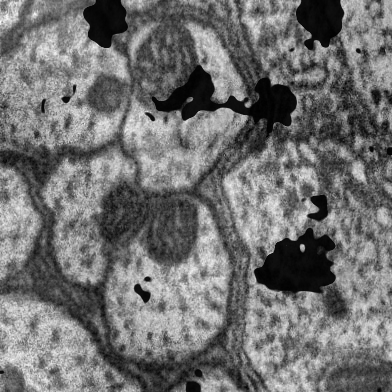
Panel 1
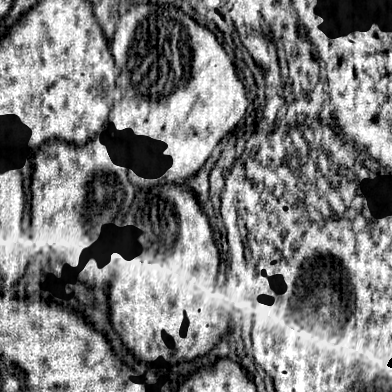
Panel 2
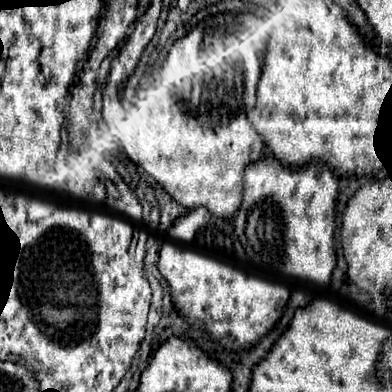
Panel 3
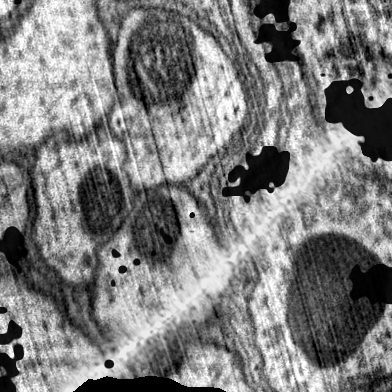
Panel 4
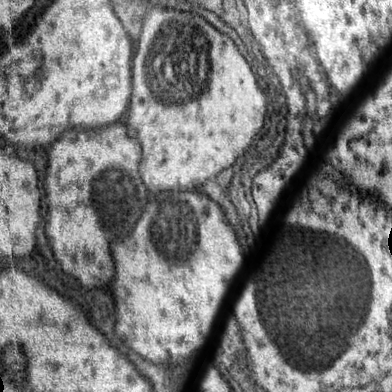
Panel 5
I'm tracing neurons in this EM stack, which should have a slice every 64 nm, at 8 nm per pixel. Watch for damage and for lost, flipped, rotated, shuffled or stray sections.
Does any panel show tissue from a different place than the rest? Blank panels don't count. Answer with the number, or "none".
none

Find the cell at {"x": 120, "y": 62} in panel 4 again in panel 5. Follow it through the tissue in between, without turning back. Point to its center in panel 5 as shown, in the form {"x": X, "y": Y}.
{"x": 195, "y": 104}

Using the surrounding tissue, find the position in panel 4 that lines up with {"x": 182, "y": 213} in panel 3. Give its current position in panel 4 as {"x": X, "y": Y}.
{"x": 190, "y": 192}

